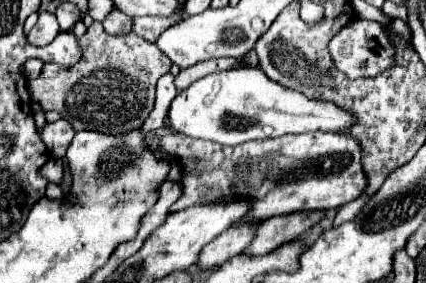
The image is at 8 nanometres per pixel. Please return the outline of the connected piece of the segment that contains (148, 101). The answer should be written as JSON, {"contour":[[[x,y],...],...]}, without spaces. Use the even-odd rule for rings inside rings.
{"contour":[[[93,23],[87,33],[79,39],[79,45],[83,47],[81,61],[65,69],[57,63],[45,63],[41,75],[33,81],[29,81],[29,93],[35,101],[43,105],[45,111],[59,111],[63,119],[67,119],[75,131],[99,131],[107,135],[125,135],[143,125],[143,121],[149,117],[155,105],[155,85],[157,79],[169,73],[171,61],[161,51],[155,51],[151,43],[145,39],[139,39],[135,33],[129,33],[125,37],[111,37],[103,31],[101,23]]]}

